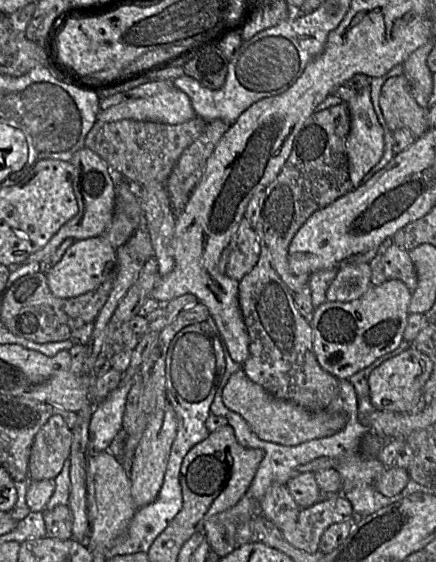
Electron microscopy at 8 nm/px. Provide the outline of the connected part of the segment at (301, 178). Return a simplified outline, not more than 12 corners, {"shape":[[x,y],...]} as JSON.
{"shape":[[345,103],[314,112],[263,190],[270,261],[293,293],[288,249],[312,214],[355,189]]}

